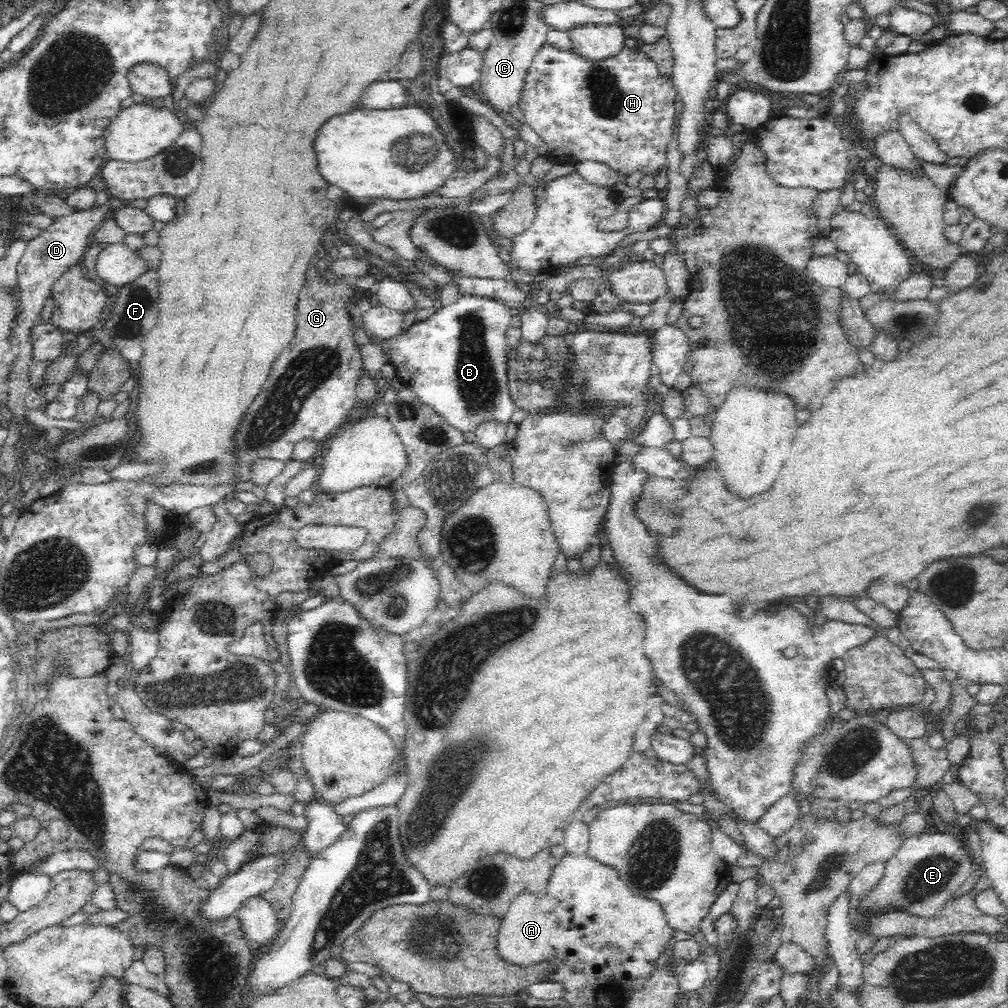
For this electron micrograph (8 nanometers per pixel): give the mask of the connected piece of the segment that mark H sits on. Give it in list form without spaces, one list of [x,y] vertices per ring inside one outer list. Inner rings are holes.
[[[546,41],[533,56],[521,86],[518,106],[522,109],[522,121],[548,144],[548,156],[553,164],[575,165],[584,160],[594,160],[608,164],[612,170],[622,175],[632,172],[653,174],[667,166],[667,148],[673,136],[676,116],[677,90],[672,79],[660,73],[656,61],[639,47],[622,47],[614,56],[600,60],[590,60],[576,51],[558,50]]]

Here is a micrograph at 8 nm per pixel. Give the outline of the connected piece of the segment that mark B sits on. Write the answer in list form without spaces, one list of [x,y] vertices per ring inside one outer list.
[[[462,296],[449,306],[440,306],[426,320],[415,321],[407,330],[402,331],[390,340],[382,342],[369,340],[364,330],[352,322],[351,331],[354,344],[358,346],[376,344],[387,354],[389,363],[396,369],[397,376],[406,387],[412,389],[423,403],[426,403],[438,415],[460,429],[463,433],[474,431],[475,426],[483,420],[498,420],[505,425],[511,422],[510,414],[514,403],[508,394],[508,378],[506,378],[506,327],[515,313],[512,305],[505,305],[490,297]]]

